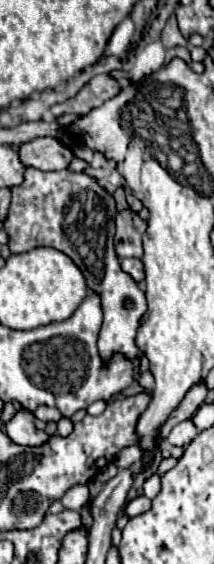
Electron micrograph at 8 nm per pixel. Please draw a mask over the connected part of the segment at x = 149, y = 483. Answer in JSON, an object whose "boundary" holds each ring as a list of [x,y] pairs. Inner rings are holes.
{"boundary":[[[151,476],[151,478],[147,478],[145,484],[143,484],[143,492],[145,492],[145,496],[151,498],[151,500],[159,494],[159,488],[161,488],[161,484],[159,484],[159,476]]]}

